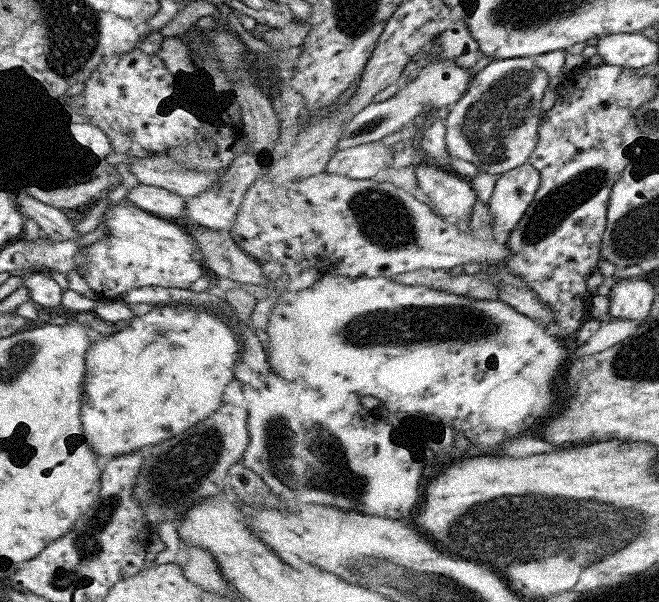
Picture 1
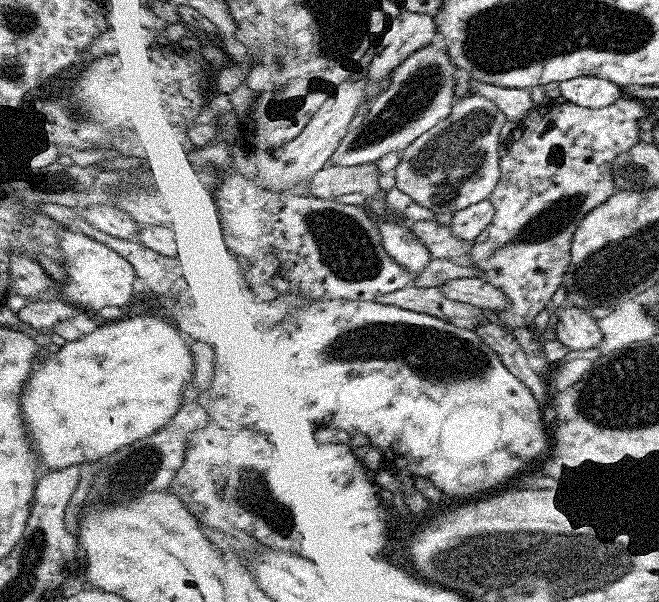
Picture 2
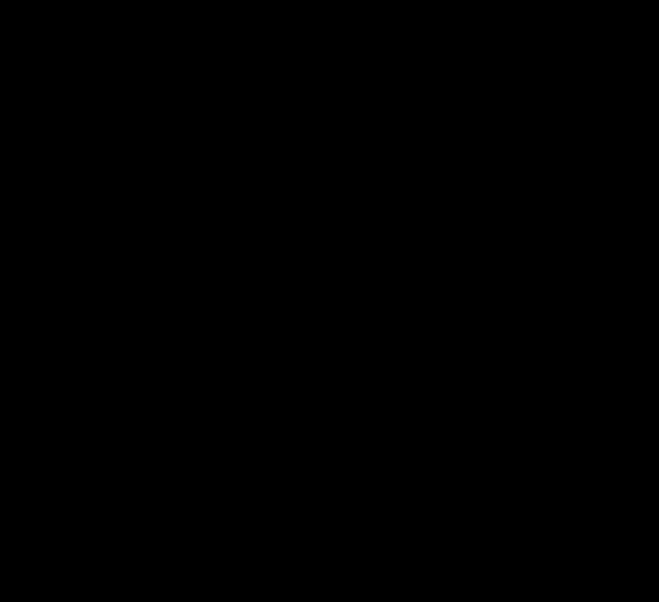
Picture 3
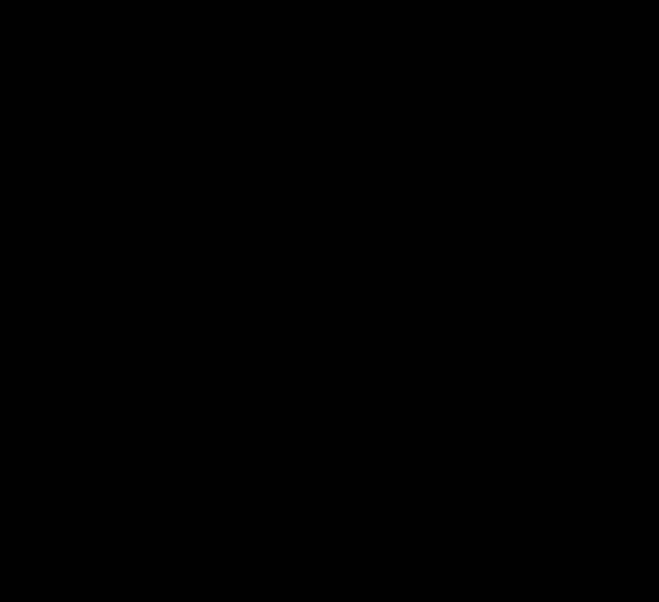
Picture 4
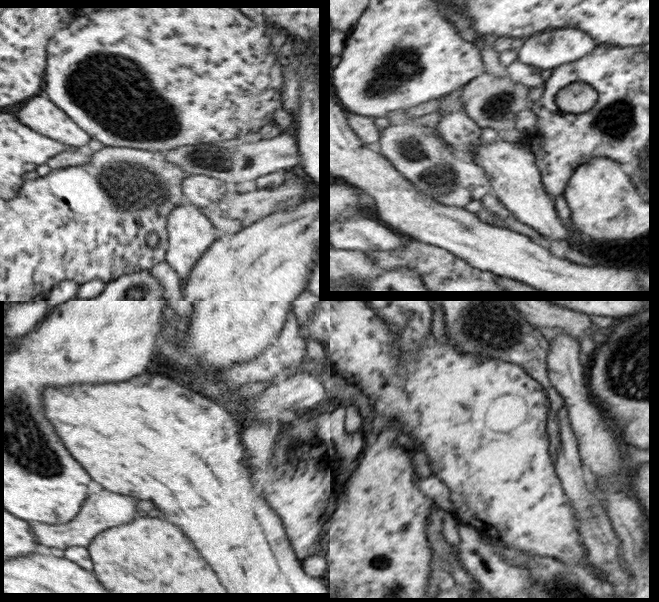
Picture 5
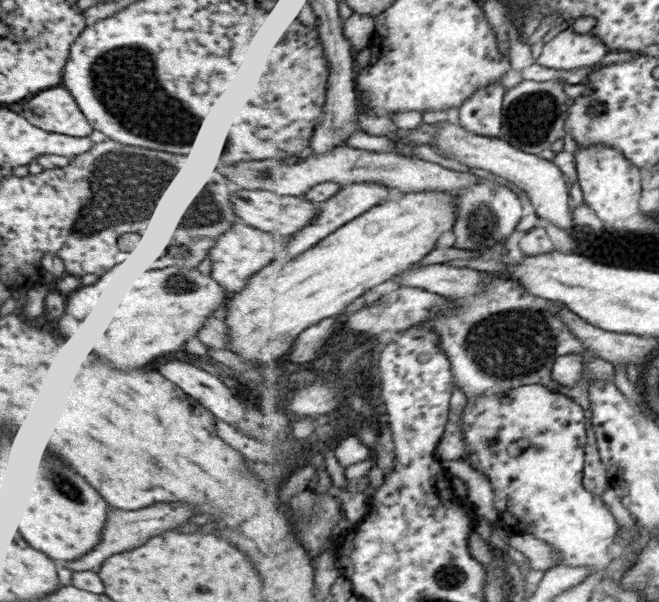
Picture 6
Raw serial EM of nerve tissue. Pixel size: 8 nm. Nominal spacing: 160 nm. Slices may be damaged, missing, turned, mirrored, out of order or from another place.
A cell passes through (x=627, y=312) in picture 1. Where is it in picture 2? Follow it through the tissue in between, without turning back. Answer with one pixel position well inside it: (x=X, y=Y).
(x=577, y=329)

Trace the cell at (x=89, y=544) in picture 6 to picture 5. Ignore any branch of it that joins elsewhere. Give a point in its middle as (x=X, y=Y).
(x=37, y=482)

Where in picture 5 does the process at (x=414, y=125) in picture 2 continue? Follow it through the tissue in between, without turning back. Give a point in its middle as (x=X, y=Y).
(x=401, y=53)

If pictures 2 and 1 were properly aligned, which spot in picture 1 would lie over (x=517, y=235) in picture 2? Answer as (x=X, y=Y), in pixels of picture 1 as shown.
(x=561, y=197)

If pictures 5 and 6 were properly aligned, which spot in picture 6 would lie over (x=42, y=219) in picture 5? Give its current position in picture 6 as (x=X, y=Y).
(x=33, y=217)

